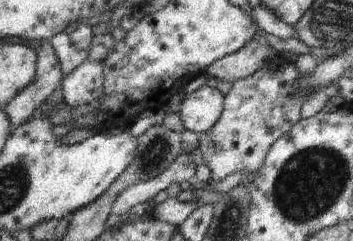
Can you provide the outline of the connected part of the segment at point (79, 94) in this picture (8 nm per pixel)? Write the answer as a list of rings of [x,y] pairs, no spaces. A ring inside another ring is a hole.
[[[85,60],[62,79],[60,87],[65,104],[71,107],[89,105],[103,93],[104,75],[101,63]]]

